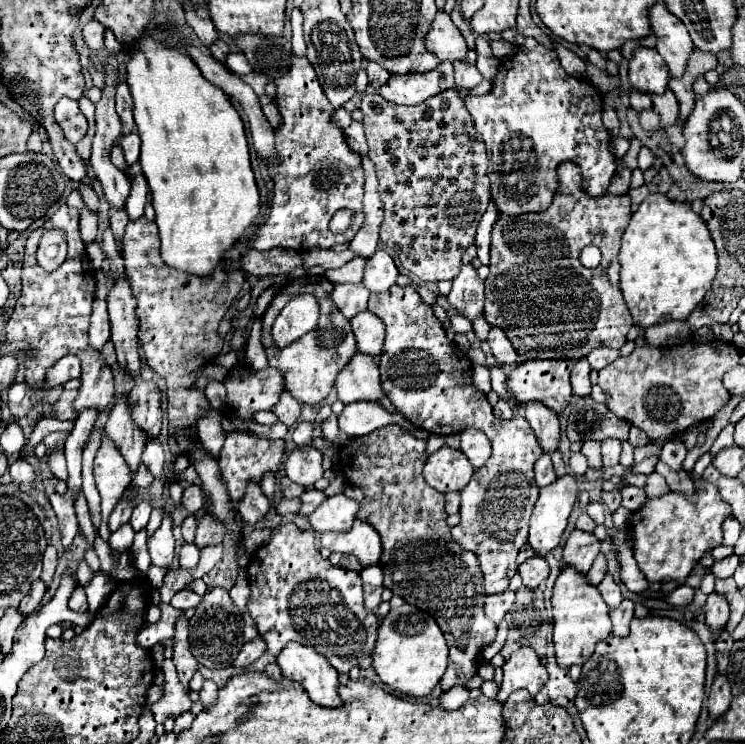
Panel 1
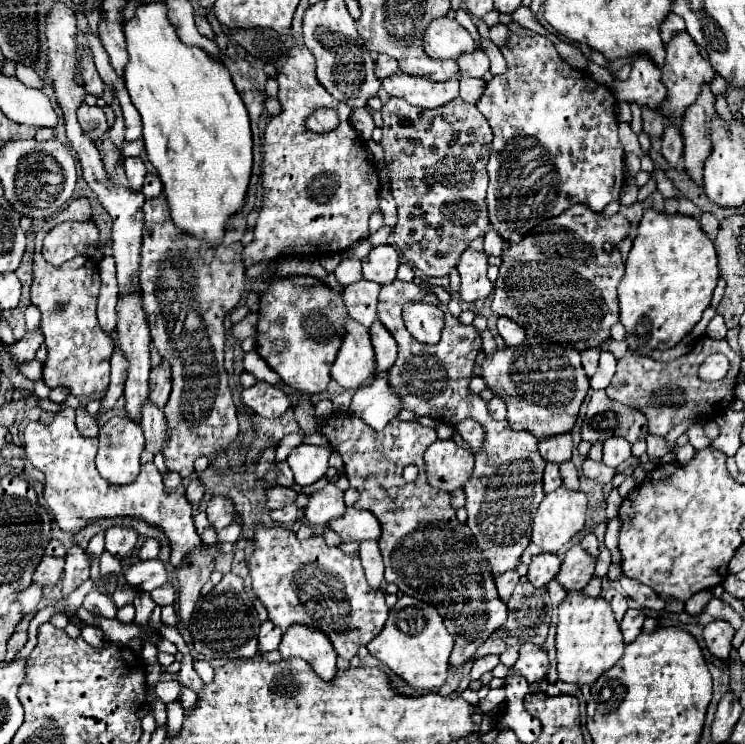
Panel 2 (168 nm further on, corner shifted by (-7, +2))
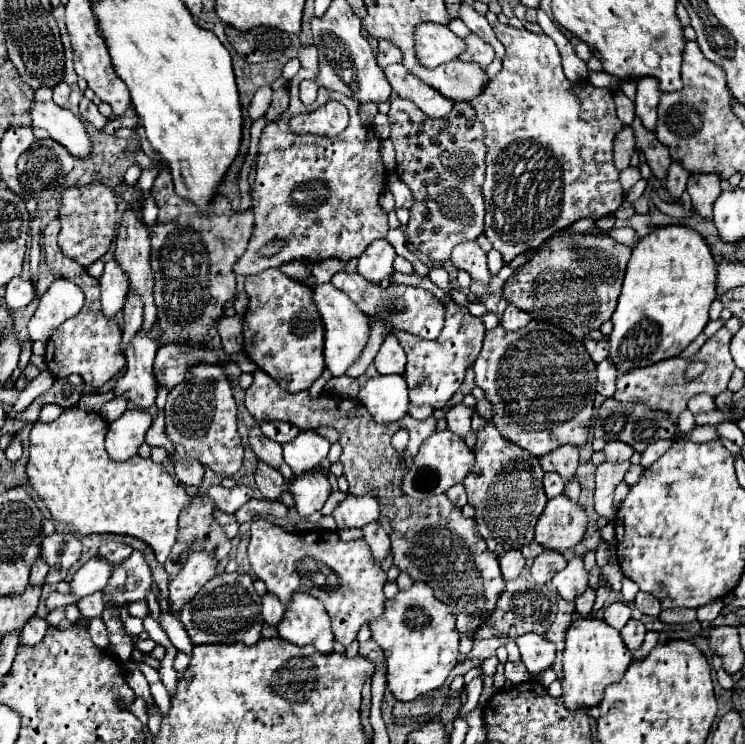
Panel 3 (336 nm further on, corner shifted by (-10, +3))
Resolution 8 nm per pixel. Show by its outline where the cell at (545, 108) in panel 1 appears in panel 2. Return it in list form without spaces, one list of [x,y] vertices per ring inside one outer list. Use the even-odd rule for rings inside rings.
[[[522,29],[520,33],[510,33],[508,35],[508,41],[504,47],[500,47],[504,59],[506,59],[506,65],[508,69],[502,73],[502,75],[494,75],[492,81],[486,85],[484,89],[484,95],[480,97],[480,101],[476,103],[478,111],[488,119],[490,127],[492,127],[492,133],[494,133],[494,141],[492,141],[492,153],[490,153],[490,159],[488,159],[488,175],[490,175],[490,185],[488,185],[488,193],[486,193],[486,205],[488,205],[488,219],[494,227],[494,231],[508,243],[520,243],[536,225],[538,221],[542,219],[550,219],[550,217],[556,217],[560,215],[562,211],[570,209],[572,205],[576,203],[582,203],[586,207],[590,207],[592,211],[602,211],[608,203],[616,201],[620,197],[620,191],[622,191],[622,185],[624,185],[624,149],[622,149],[622,143],[618,139],[618,121],[616,121],[616,115],[614,115],[614,105],[616,105],[616,97],[614,93],[604,87],[604,85],[598,85],[596,81],[592,81],[590,77],[586,77],[584,73],[572,69],[556,51],[554,43],[544,37],[544,35],[538,35],[530,29]]]

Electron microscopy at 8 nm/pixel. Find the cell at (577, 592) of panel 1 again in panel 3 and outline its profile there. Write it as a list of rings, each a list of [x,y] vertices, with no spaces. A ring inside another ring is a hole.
[[[573,614],[573,622],[565,632],[565,650],[563,650],[563,702],[567,708],[589,708],[597,706],[603,698],[603,690],[619,682],[633,656],[623,644],[621,634],[611,628],[605,620]]]

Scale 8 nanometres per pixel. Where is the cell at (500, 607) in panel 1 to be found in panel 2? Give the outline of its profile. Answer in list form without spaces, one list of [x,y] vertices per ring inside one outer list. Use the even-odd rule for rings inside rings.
[[[510,569],[510,571],[494,577],[494,581],[496,581],[496,589],[498,589],[498,593],[500,593],[500,599],[502,599],[504,603],[508,603],[510,595],[512,595],[512,591],[514,591],[514,587],[516,587],[516,583],[520,581],[520,575],[518,575],[516,569]]]

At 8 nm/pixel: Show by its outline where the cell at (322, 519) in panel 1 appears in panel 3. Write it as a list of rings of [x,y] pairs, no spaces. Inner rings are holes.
[[[305,472],[293,478],[289,490],[295,498],[295,508],[303,518],[319,512],[331,496],[331,484],[323,472]]]

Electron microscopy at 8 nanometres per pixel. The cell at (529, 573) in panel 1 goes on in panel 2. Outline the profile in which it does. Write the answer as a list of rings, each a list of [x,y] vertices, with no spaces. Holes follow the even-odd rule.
[[[538,553],[536,557],[532,557],[530,565],[528,565],[528,581],[534,587],[544,587],[546,583],[550,583],[556,573],[560,569],[560,559],[552,553]]]

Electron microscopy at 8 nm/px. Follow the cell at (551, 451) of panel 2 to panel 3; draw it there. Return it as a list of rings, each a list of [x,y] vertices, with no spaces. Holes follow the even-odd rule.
[[[563,446],[563,448],[557,448],[555,452],[549,452],[547,456],[541,456],[539,460],[541,460],[541,466],[545,472],[553,470],[563,480],[569,480],[575,474],[575,468],[579,462],[579,450],[571,448],[571,446]]]

